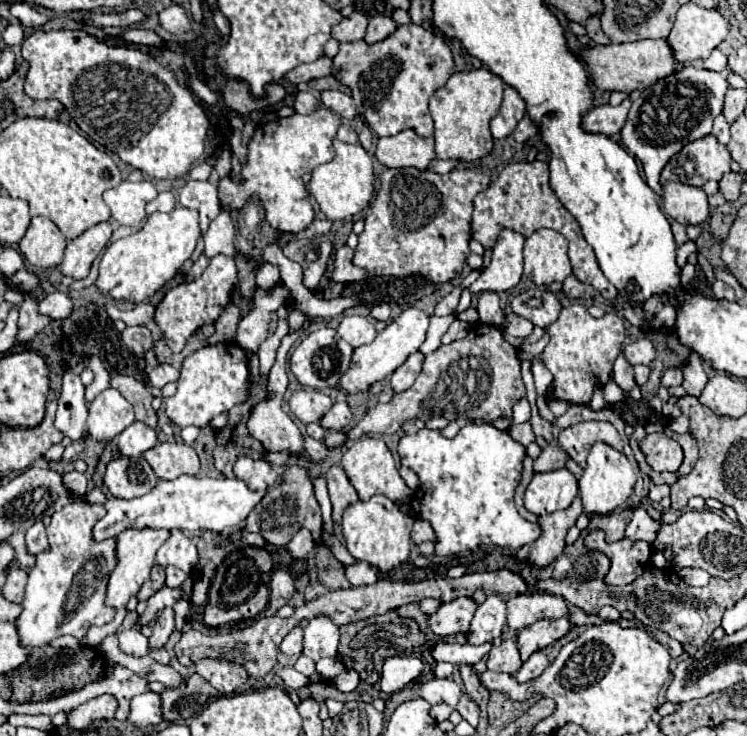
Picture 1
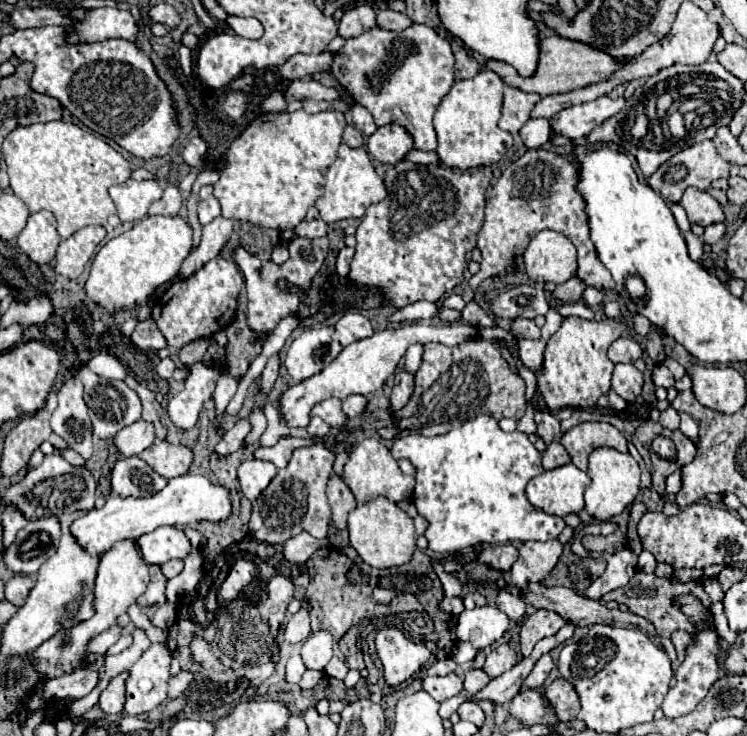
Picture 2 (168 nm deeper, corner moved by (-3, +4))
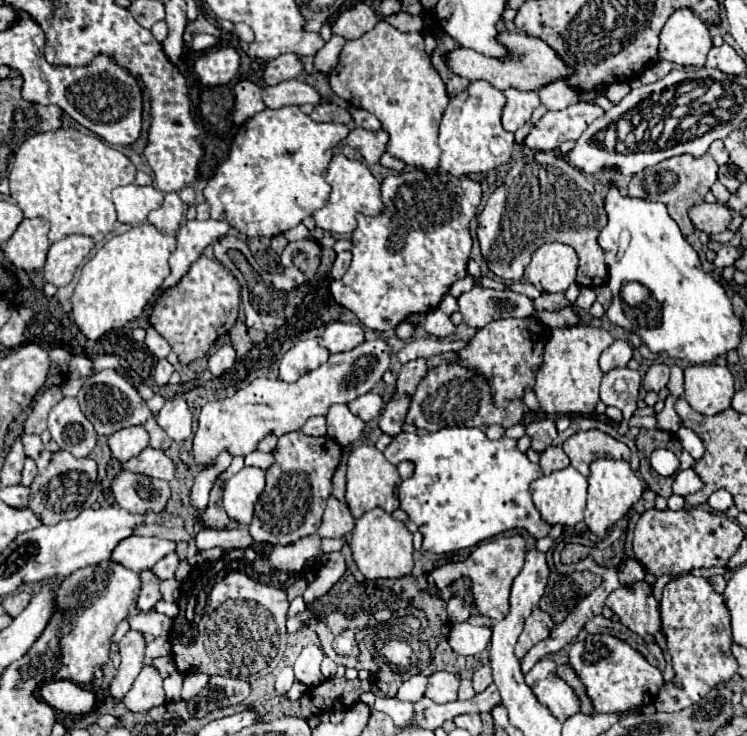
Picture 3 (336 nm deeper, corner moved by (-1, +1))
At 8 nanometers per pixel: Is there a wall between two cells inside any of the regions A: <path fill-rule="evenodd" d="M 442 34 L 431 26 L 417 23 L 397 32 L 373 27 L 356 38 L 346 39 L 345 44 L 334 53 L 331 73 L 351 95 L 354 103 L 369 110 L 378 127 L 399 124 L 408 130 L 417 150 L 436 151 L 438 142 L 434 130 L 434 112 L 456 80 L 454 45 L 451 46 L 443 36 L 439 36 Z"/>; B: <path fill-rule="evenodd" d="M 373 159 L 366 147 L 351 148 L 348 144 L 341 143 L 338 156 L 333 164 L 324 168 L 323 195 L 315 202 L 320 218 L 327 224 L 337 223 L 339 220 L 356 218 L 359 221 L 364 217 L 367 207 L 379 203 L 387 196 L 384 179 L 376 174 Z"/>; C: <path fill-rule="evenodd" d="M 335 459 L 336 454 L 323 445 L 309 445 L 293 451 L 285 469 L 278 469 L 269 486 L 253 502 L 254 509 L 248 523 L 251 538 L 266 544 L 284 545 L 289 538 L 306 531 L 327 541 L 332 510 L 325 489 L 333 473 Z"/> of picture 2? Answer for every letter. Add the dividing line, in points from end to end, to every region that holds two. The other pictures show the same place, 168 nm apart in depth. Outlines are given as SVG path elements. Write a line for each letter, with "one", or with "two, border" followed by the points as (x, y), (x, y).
A: one
B: one
C: one

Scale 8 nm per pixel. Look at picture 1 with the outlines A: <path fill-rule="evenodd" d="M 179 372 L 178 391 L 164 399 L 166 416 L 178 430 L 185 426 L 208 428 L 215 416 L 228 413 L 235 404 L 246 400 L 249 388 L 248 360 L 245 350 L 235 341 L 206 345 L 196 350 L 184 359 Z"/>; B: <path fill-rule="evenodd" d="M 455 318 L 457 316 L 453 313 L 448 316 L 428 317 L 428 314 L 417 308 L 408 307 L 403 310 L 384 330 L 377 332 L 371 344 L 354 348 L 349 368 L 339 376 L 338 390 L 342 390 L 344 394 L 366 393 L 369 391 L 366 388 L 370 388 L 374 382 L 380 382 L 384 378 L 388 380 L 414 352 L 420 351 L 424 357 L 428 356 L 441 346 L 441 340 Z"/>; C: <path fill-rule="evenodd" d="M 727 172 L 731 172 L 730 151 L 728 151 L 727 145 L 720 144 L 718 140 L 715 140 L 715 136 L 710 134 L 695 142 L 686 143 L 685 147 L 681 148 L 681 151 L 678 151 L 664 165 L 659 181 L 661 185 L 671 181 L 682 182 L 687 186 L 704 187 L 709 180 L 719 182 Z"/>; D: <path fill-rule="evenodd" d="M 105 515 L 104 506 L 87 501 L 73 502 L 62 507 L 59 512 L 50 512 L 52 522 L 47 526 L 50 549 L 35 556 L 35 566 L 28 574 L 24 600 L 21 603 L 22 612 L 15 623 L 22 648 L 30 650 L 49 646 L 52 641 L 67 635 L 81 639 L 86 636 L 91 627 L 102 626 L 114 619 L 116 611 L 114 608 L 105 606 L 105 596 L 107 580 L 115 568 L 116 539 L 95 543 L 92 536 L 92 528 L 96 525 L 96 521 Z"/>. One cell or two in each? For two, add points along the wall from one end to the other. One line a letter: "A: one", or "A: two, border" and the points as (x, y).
A: one
B: two, border (429, 317), (426, 335), (418, 348), (419, 350)
C: one
D: one

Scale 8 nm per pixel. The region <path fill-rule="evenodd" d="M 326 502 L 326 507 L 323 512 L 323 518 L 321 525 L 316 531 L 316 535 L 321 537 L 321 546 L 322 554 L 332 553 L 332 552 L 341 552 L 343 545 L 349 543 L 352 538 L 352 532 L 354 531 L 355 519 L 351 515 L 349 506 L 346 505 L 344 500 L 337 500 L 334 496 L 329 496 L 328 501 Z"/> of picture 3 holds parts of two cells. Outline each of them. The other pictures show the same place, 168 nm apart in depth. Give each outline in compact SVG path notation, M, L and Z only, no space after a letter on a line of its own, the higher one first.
M329 496L316 535L321 538L338 538L354 531L355 519L344 500Z
M352 533L338 538L322 538L321 546L322 554L332 553L332 552L341 552L343 545L349 543L352 538Z

